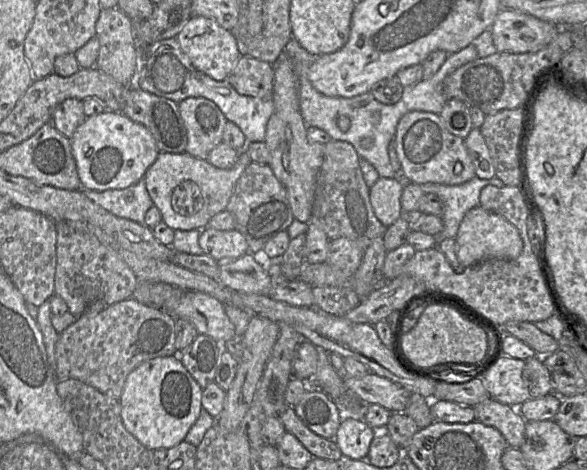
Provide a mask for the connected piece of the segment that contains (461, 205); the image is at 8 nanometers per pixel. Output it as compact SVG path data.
M477 176L459 185L443 185L439 183L421 184L421 189L425 193L437 195L443 203L441 215L443 230L434 235L438 244L447 238L455 238L467 211L479 206L481 190L488 185L501 188L504 183L494 176L491 179L480 179Z

